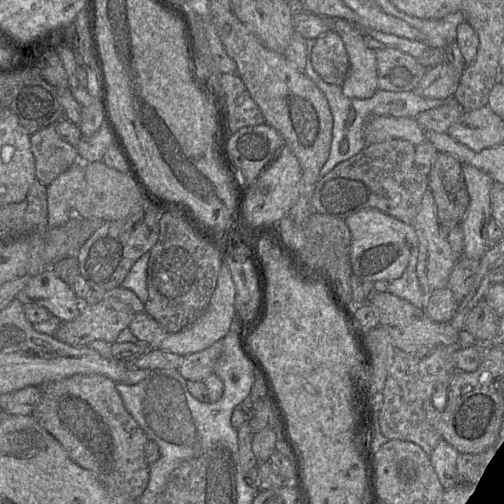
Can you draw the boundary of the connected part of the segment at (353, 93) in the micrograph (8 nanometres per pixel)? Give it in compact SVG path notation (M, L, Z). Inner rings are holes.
M333 18L333 29L346 49L349 72L343 82L342 93L347 98L368 99L377 91L375 51L367 47L355 23Z

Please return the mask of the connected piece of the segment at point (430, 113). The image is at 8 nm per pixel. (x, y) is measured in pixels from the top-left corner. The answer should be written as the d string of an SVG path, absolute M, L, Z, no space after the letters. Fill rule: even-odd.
M454 96L446 99L441 106L427 109L414 117L424 131L447 133L448 129L463 115L465 109Z

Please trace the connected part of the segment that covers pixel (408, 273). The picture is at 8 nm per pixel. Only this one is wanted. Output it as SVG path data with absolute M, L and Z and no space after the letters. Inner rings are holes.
M417 241L417 247L413 248L412 250L406 269L404 270L403 274L399 278L389 281L389 285L387 286L387 292L413 304L416 307L423 308L427 296L423 292L417 278L416 266L418 260L418 253L419 250L418 250L418 241Z

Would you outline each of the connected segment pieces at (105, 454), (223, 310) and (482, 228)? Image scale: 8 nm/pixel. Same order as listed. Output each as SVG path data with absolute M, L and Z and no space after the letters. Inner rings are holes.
M77 374L40 387L43 389L42 396L31 414L37 422L59 441L72 461L93 472L109 492L125 499L137 500L149 478L150 464L144 454L149 439L126 410L116 383L102 375Z
M226 263L220 268L216 288L204 312L190 325L179 332L168 334L159 344L158 349L181 356L200 352L215 342L223 339L230 330L235 318L235 286Z
M461 164L469 194L469 205L460 227L463 233L463 256L480 260L488 250L487 224L491 218L490 189L494 182L480 169Z

